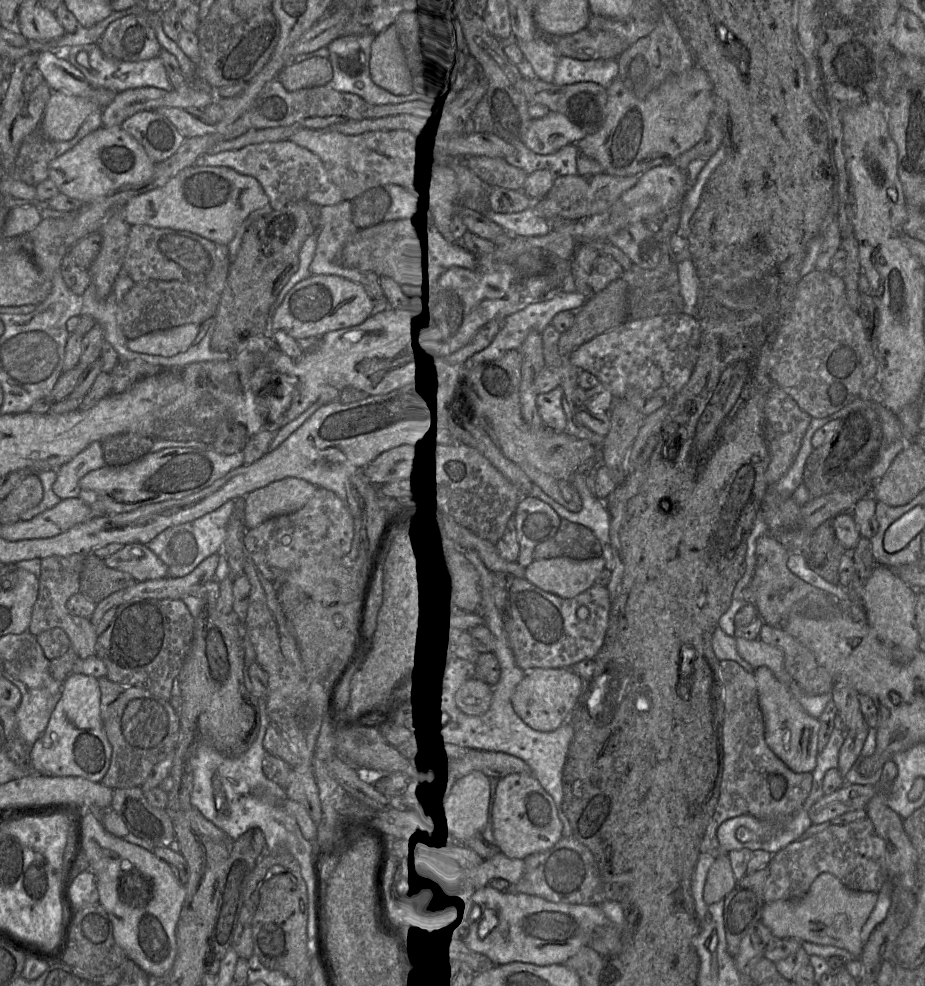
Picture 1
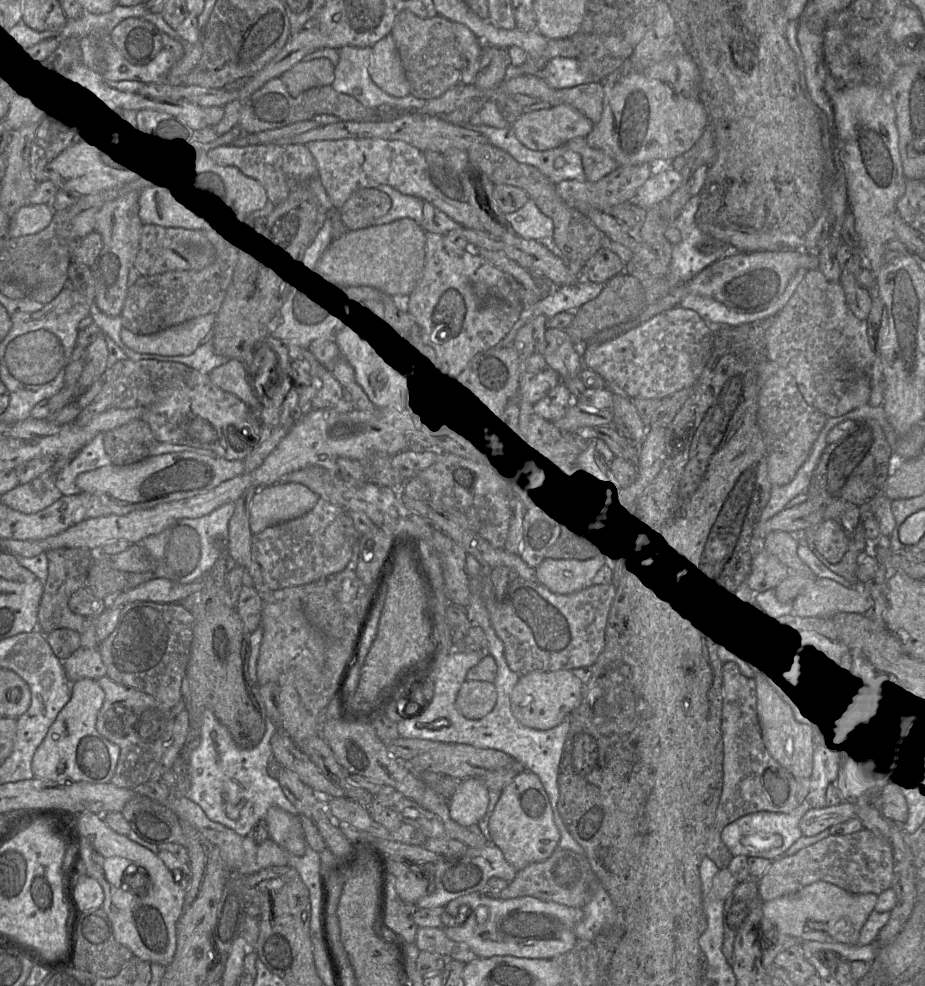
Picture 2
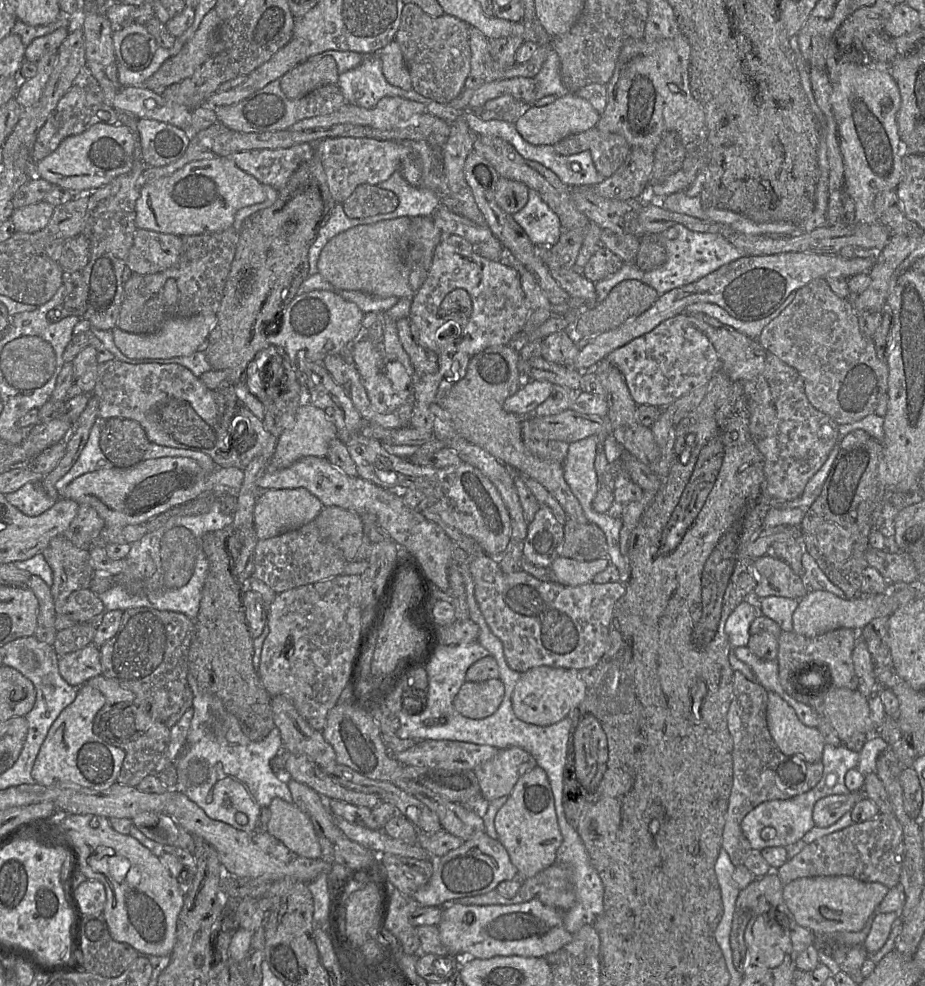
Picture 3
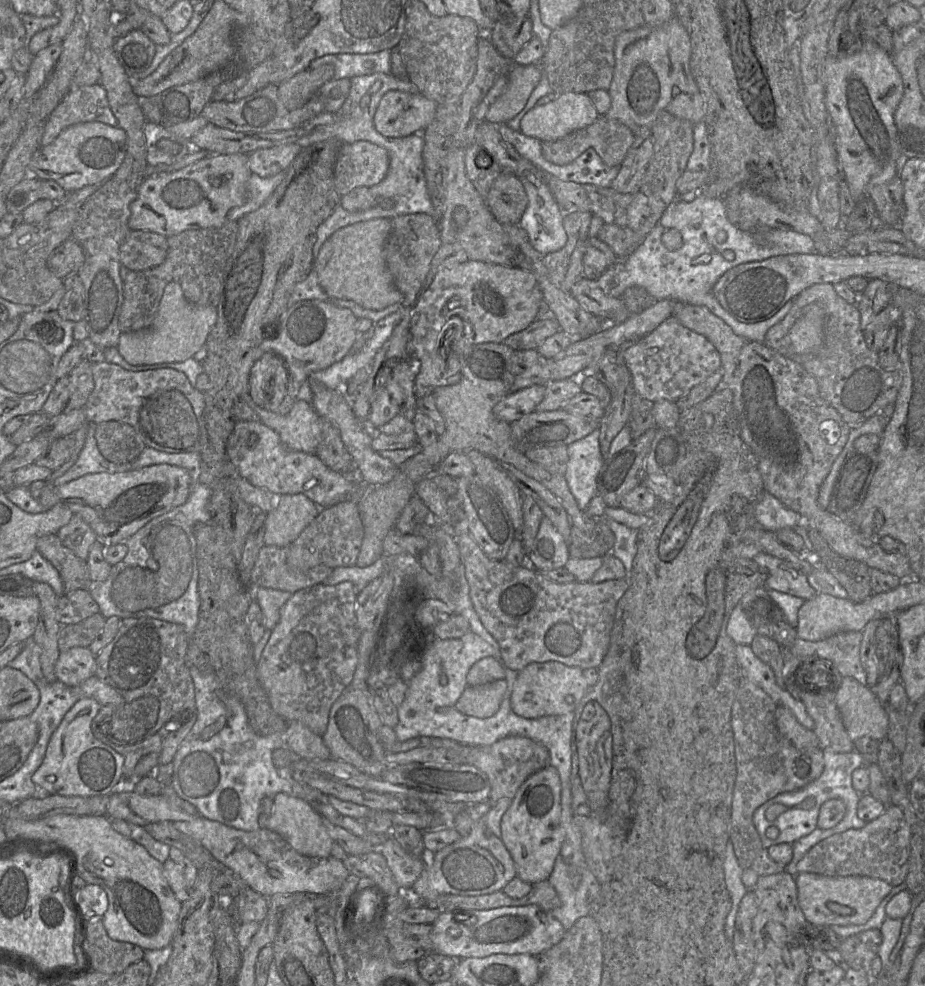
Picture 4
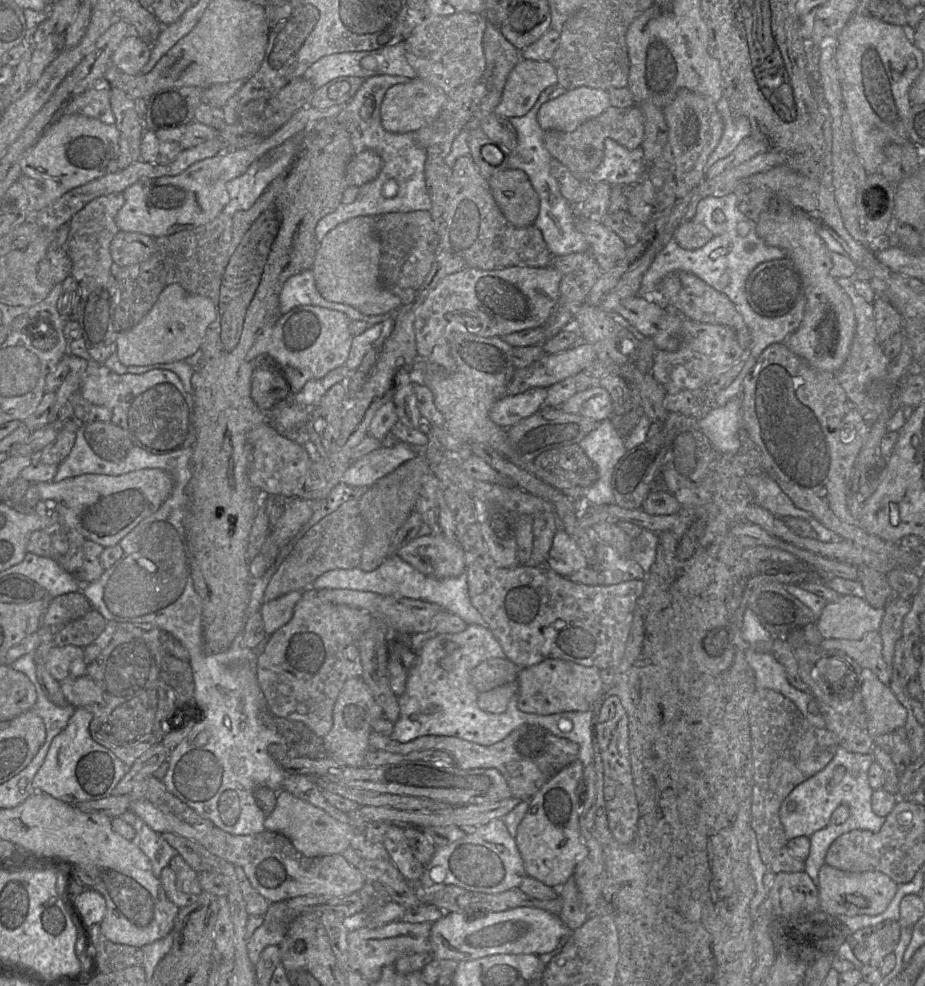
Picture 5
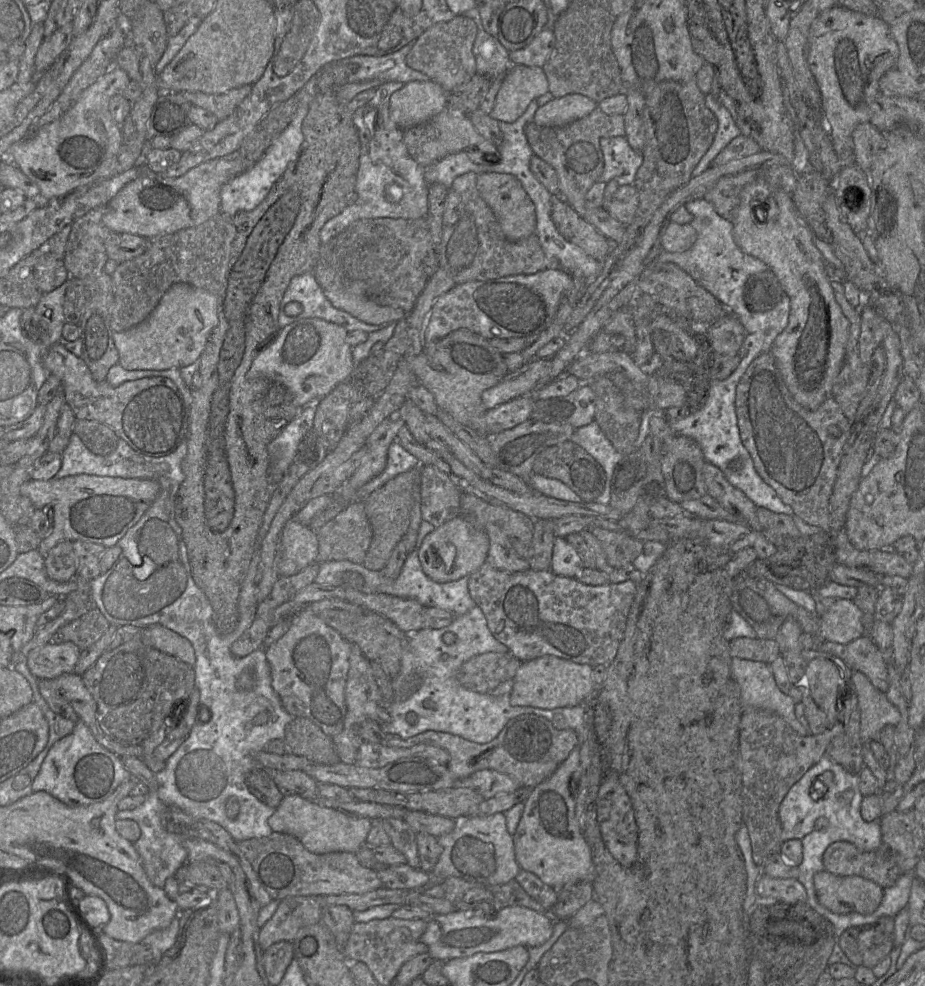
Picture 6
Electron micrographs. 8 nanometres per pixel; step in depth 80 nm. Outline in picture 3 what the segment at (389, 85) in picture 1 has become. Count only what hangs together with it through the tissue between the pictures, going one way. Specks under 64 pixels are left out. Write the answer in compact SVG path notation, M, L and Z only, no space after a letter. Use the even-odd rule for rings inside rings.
M396 40L378 51L378 57L381 60L383 75L388 83L403 90L412 89L411 77Z

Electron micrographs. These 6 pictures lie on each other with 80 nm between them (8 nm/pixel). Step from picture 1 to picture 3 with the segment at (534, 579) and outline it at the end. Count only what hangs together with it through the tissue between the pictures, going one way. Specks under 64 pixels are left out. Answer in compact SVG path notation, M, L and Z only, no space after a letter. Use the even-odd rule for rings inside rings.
M557 557L549 566L555 582L565 586L579 586L593 582L593 578L609 565L608 558L578 561Z

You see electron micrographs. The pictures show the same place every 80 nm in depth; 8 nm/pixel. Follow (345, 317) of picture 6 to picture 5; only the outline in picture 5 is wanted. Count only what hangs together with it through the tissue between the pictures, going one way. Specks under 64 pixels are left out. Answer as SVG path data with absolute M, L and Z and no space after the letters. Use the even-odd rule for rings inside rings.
M312 270L291 277L285 284L280 296L281 313L287 314L298 306L313 305L336 310L347 315L352 321L364 321L371 326L381 324L393 317L396 312L382 315L365 315L348 304L331 302L317 289Z

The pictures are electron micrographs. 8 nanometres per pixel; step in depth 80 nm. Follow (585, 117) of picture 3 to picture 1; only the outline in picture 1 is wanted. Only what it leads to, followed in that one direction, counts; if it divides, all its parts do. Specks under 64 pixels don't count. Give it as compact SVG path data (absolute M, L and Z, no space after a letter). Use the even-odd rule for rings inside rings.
M550 111L542 118L530 120L521 142L533 152L547 155L575 144L586 136L586 131L564 114Z

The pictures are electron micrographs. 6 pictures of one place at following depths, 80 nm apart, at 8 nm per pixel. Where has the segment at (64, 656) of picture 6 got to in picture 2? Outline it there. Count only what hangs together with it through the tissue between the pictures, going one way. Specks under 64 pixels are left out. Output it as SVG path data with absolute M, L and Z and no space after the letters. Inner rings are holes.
M97 647L79 648L62 661L62 665L70 682L76 682L83 678L97 680L106 675L106 666Z

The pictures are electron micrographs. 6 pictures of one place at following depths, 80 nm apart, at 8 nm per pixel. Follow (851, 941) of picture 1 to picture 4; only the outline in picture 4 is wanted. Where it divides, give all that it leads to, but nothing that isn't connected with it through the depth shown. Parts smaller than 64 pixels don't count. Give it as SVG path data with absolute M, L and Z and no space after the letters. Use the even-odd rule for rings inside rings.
M809 872L799 873L795 882L798 902L805 919L809 923L825 927L866 923L893 888L882 880L870 877L829 877Z

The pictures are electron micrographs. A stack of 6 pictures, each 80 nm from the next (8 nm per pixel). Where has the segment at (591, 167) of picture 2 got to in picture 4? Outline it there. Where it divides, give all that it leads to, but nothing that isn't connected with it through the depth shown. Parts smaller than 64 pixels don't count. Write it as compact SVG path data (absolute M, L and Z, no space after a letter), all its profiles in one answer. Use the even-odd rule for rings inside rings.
M599 116L591 125L558 140L541 141L542 154L547 161L553 164L565 165L574 161L588 148L593 148L607 166L618 166L622 163L634 138L634 133L626 125L605 116Z

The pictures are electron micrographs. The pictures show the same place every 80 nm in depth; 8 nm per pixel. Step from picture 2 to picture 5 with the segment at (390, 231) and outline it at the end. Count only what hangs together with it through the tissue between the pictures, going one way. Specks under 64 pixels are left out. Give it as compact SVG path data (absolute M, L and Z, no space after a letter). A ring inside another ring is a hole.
M377 216L348 220L330 231L319 244L312 271L320 294L327 300L353 306L365 315L397 312L401 300L380 282L381 244L375 232Z

